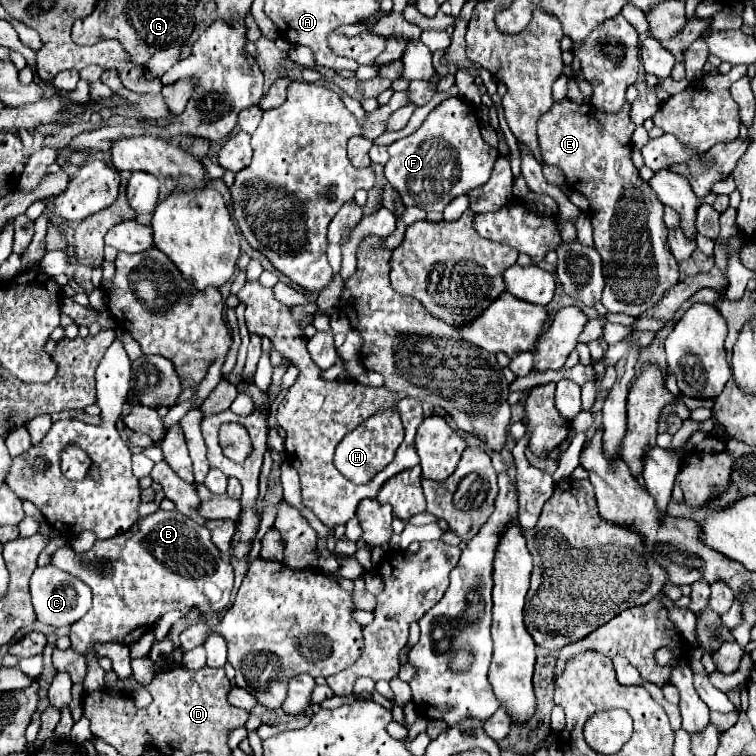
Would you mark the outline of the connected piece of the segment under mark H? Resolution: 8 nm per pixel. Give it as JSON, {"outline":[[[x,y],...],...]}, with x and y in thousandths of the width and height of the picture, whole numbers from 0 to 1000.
{"outline":[[[503,542],[451,582],[451,587],[443,595],[443,616],[467,640],[483,640],[520,608],[522,595],[528,593],[530,585],[533,585],[533,563],[525,544]]]}

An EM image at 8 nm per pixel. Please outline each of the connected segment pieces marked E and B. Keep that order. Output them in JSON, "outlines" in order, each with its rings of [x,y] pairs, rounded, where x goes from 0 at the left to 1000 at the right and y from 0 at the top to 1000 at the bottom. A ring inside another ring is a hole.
{"outlines":[[[[753,130],[745,135],[734,135],[726,148],[721,148],[710,161],[710,180],[718,214],[726,220],[737,220],[745,225],[753,246],[766,251],[779,265],[782,280],[782,299],[784,299],[784,317],[787,328],[798,341],[798,365],[800,365],[800,384],[798,384],[798,405],[806,413],[821,413],[845,418],[856,407],[866,405],[877,386],[896,376],[898,354],[896,347],[882,325],[882,299],[877,294],[877,270],[866,262],[866,254],[858,243],[845,233],[845,225],[835,214],[835,177],[840,164],[832,156],[832,140],[827,140],[821,153],[800,153],[795,148],[782,148],[779,138],[761,138]]],[[[208,675],[184,690],[168,704],[157,706],[144,714],[128,714],[120,728],[99,730],[91,720],[75,725],[67,735],[67,746],[97,759],[107,770],[112,770],[123,783],[123,802],[120,807],[94,828],[94,857],[110,865],[115,873],[115,890],[110,901],[112,915],[135,911],[139,906],[139,888],[131,880],[123,853],[126,849],[157,849],[157,852],[176,852],[181,849],[216,812],[237,807],[242,815],[253,804],[263,804],[269,812],[292,812],[303,802],[306,778],[308,778],[308,751],[303,743],[292,738],[292,730],[279,717],[279,706],[271,696],[258,693],[253,685],[237,677],[218,677]]]]}

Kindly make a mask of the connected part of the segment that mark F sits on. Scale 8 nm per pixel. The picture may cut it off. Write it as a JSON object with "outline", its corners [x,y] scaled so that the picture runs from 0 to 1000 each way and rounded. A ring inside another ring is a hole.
{"outline":[[[607,127],[586,132],[554,172],[515,193],[515,214],[509,217],[509,235],[528,254],[536,272],[554,272],[557,278],[586,280],[589,272],[623,249],[642,243],[649,235],[652,217],[660,206],[657,196],[639,188],[628,159],[628,143]]]}

